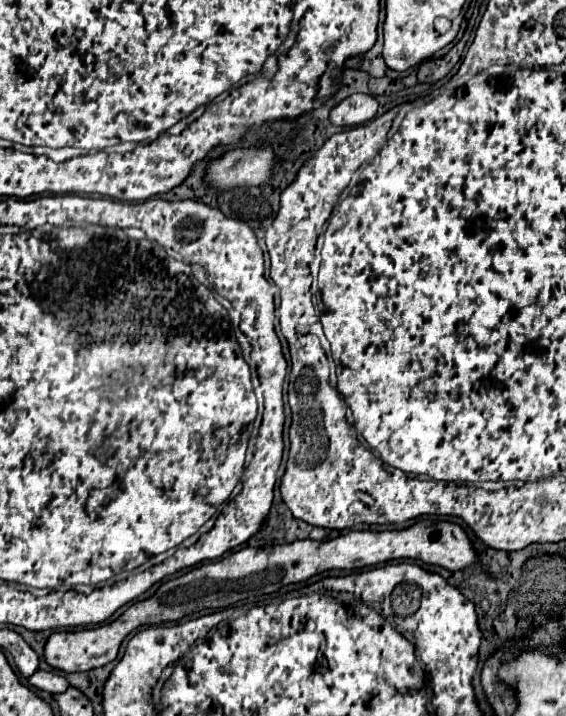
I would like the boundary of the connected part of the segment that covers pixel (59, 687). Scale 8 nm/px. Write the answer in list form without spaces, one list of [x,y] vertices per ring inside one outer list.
[[[37,670],[33,676],[29,676],[29,684],[43,690],[43,692],[49,692],[49,694],[63,692],[69,686],[69,682],[65,680],[63,674],[47,672],[47,670]]]

